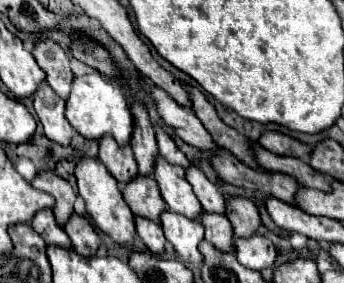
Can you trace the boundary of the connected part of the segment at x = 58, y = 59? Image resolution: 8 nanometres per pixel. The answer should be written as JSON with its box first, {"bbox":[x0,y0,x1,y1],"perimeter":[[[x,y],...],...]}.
{"bbox":[34,40,74,100],"perimeter":[[[52,40],[38,42],[34,48],[34,58],[46,72],[48,86],[66,100],[66,96],[70,94],[70,84],[74,82],[74,72],[70,68],[70,58],[62,50],[62,46]]]}

